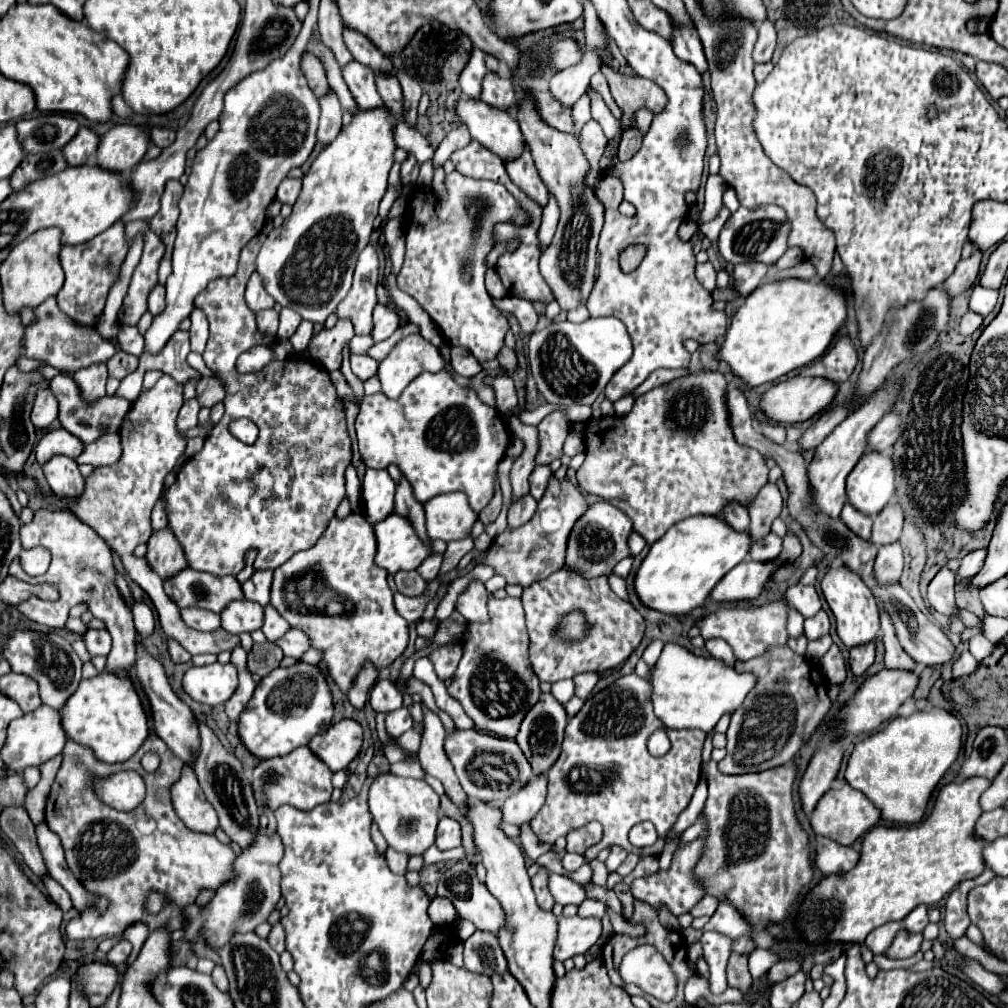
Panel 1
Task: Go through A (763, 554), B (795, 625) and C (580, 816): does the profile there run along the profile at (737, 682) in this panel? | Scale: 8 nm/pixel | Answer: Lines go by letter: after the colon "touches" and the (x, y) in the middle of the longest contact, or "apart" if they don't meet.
A: apart
B: apart
C: touches (662, 720)

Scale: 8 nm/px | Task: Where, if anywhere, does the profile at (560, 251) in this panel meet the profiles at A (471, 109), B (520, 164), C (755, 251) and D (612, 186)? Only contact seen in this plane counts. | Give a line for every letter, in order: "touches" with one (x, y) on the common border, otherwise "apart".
A: touches (520, 130)
B: touches (537, 170)
C: apart
D: touches (599, 199)

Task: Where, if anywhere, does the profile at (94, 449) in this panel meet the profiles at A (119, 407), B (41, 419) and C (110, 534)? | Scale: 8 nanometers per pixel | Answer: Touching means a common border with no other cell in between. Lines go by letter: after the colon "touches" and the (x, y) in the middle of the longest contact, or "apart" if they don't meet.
A: touches (101, 436)
B: apart
C: touches (120, 455)

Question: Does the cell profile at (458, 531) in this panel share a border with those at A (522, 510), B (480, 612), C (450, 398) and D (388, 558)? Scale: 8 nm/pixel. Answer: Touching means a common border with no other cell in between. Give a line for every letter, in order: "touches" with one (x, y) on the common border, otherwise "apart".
A: apart
B: apart
C: touches (453, 492)
D: touches (440, 539)

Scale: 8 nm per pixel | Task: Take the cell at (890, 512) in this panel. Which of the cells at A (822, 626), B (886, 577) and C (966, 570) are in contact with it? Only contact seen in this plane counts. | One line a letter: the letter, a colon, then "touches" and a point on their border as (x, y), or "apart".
A: apart
B: touches (887, 543)
C: apart

